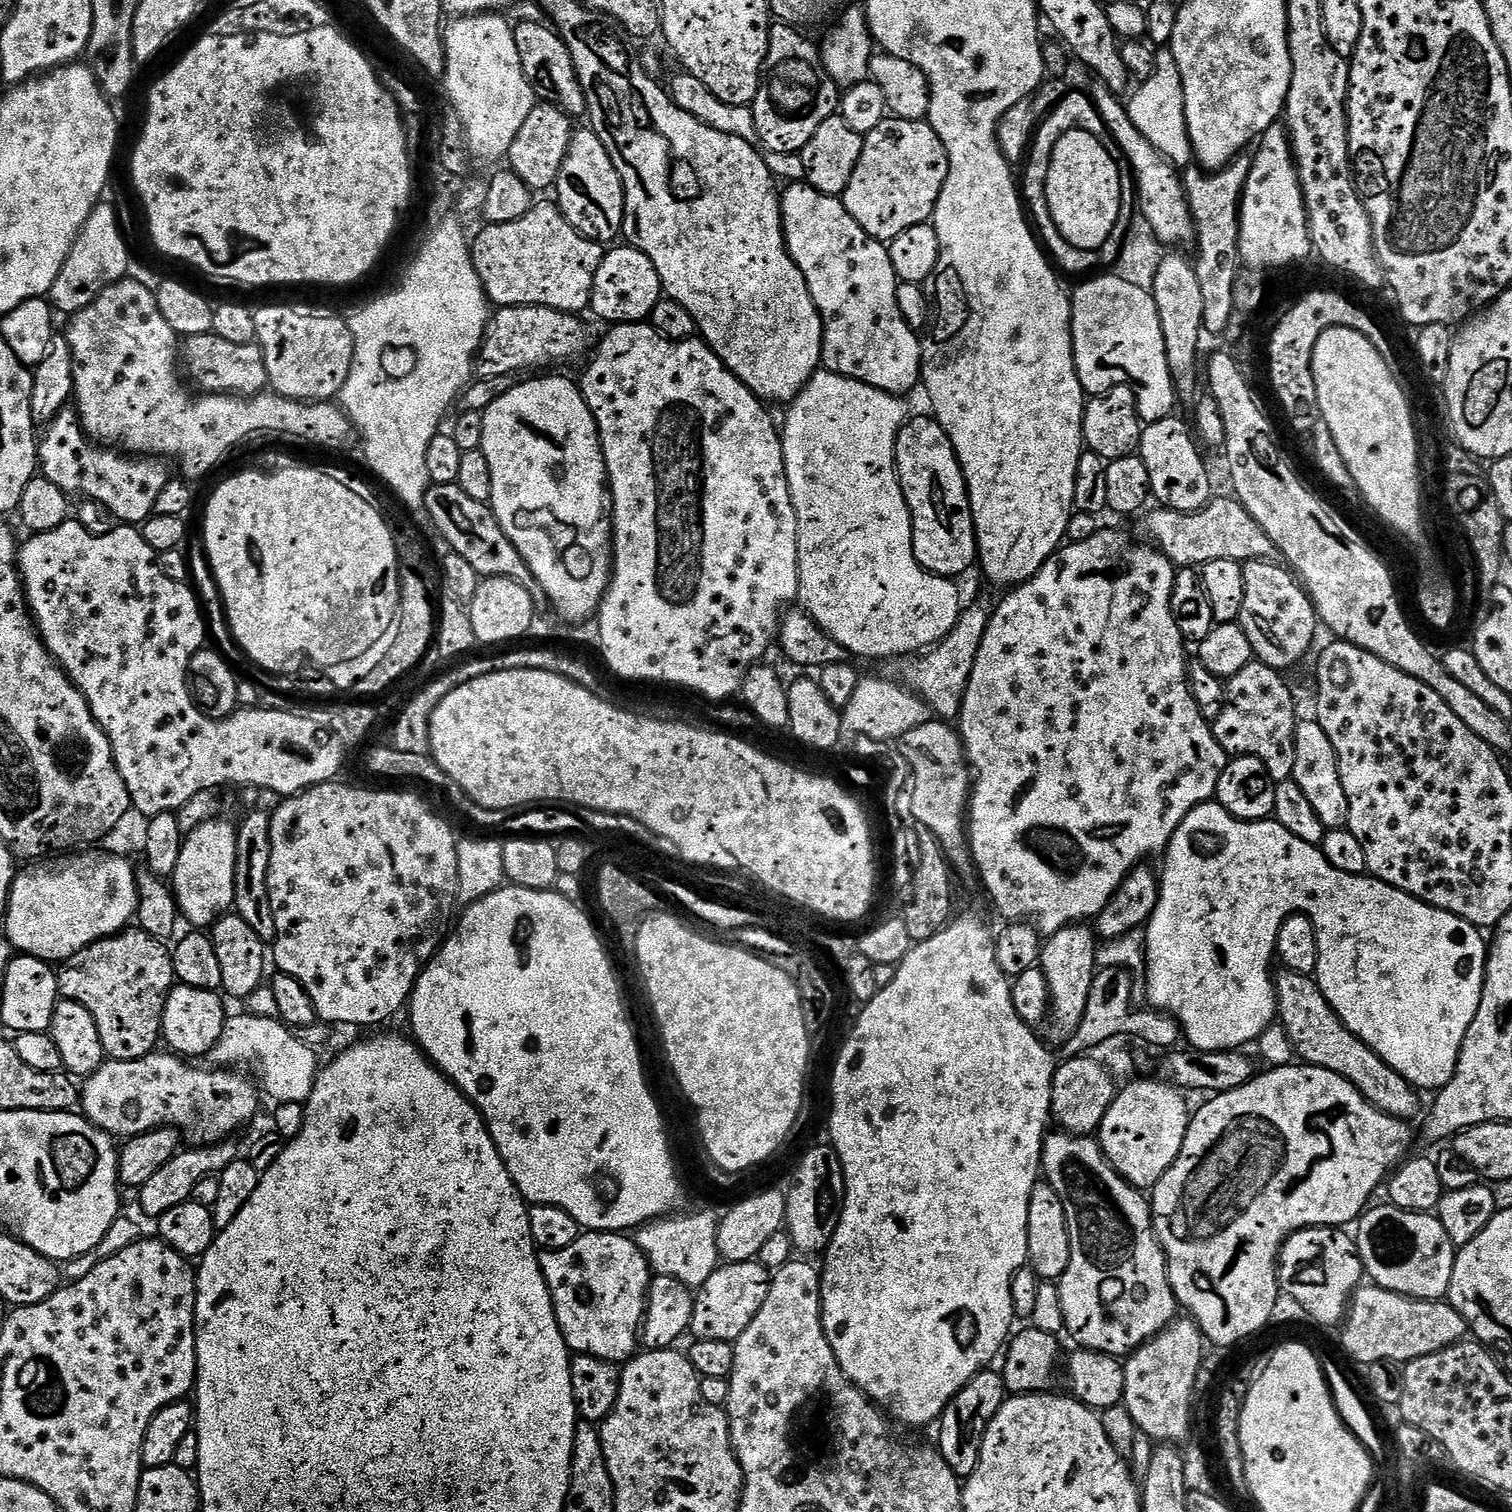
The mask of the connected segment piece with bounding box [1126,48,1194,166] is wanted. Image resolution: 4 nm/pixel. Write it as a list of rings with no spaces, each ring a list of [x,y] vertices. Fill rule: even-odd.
[[[1170,48],[1159,49],[1156,53],[1158,54],[1154,60],[1152,74],[1136,92],[1134,90],[1131,93],[1133,96],[1126,107],[1134,126],[1161,155],[1176,166],[1181,165],[1180,162],[1188,164],[1194,157],[1188,127],[1185,124],[1185,94],[1181,71]]]

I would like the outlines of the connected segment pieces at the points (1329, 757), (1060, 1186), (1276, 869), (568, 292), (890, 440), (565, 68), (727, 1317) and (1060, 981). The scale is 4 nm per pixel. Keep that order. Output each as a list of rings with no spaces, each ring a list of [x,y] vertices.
[[[1314,718],[1301,719],[1296,725],[1292,779],[1302,789],[1302,794],[1306,794],[1325,830],[1348,827],[1350,802],[1346,802],[1346,790],[1342,790],[1338,758],[1334,754],[1334,746],[1330,746],[1330,738],[1326,738],[1326,730],[1322,730]]]
[[[1059,1130],[1045,1135],[1042,1176],[1062,1198],[1070,1230],[1070,1266],[1058,1281],[1064,1332],[1072,1335],[1081,1349],[1127,1358],[1147,1340],[1167,1330],[1178,1316],[1176,1295],[1168,1281],[1168,1257],[1152,1225],[1149,1197],[1118,1175],[1100,1149],[1099,1139],[1092,1136],[1070,1136]]]
[[[1209,802],[1199,804],[1174,830],[1166,851],[1163,853],[1164,873],[1159,873],[1160,893],[1154,906],[1154,914],[1146,925],[1146,973],[1148,972],[1147,1002],[1157,1012],[1163,1012],[1179,1021],[1182,1036],[1189,1040],[1191,1047],[1198,1052],[1231,1052],[1243,1049],[1257,1039],[1256,1028],[1256,976],[1252,972],[1260,972],[1264,968],[1264,944],[1260,939],[1264,936],[1264,915],[1273,912],[1283,917],[1285,914],[1303,914],[1312,918],[1318,938],[1320,960],[1316,964],[1318,983],[1326,1002],[1336,1011],[1338,1018],[1356,1035],[1378,1058],[1382,1058],[1402,1077],[1407,1084],[1417,1090],[1432,1088],[1439,1090],[1447,1086],[1450,1078],[1454,1078],[1454,1070],[1458,1066],[1458,1054],[1462,1042],[1466,1038],[1466,1030],[1470,1030],[1470,1022],[1474,1022],[1474,1014],[1478,1014],[1478,1006],[1484,989],[1484,965],[1488,963],[1489,945],[1481,929],[1470,922],[1450,914],[1446,910],[1438,910],[1386,882],[1377,880],[1371,875],[1355,876],[1342,870],[1334,870],[1330,862],[1326,862],[1323,851],[1310,842],[1302,842],[1302,838],[1294,838],[1286,826],[1282,826],[1274,818],[1267,820],[1239,820],[1230,815],[1221,804]]]
[[[533,203],[532,209],[522,218],[505,224],[483,225],[484,229],[471,241],[474,270],[478,270],[478,278],[482,278],[484,293],[493,305],[502,308],[517,308],[533,304],[539,308],[553,308],[559,312],[580,314],[591,305],[594,278],[598,274],[598,266],[604,260],[605,245],[588,240],[574,226],[570,226],[567,218],[561,214],[555,203]]]
[[[821,370],[816,372],[808,385],[791,404],[787,405],[785,430],[782,433],[784,441],[784,469],[788,479],[788,489],[792,505],[796,511],[798,522],[798,570],[800,571],[800,595],[804,600],[803,607],[809,616],[820,625],[823,632],[827,632],[838,642],[845,651],[862,658],[874,660],[895,659],[898,656],[907,656],[927,650],[938,643],[958,622],[962,611],[960,592],[956,589],[957,581],[947,576],[935,576],[927,572],[914,558],[914,542],[912,541],[912,515],[908,509],[906,498],[902,494],[900,479],[896,473],[896,443],[900,428],[909,419],[910,411],[904,405],[905,401],[889,392],[878,390],[874,386],[866,386],[857,380],[840,376],[837,372]]]
[[[524,20],[520,25],[517,23],[513,27],[518,58],[522,62],[522,74],[526,74],[526,82],[530,82],[537,101],[553,104],[554,107],[562,109],[567,116],[583,117],[588,111],[588,103],[586,94],[578,82],[578,70],[574,70],[574,58],[570,58],[570,50],[563,36],[545,24]]]
[[[747,1260],[737,1264],[721,1263],[720,1267],[714,1270],[714,1274],[710,1274],[710,1278],[706,1278],[706,1282],[695,1293],[696,1301],[692,1315],[691,1335],[696,1340],[730,1340],[735,1342],[744,1333],[746,1326],[750,1326],[750,1322],[754,1322],[754,1314],[758,1314],[758,1310],[762,1310],[762,1302],[766,1302],[769,1279],[769,1269],[761,1266],[756,1260]]]
[[[1084,922],[1065,928],[1063,932],[1058,932],[1043,941],[1038,967],[1046,978],[1050,997],[1050,1015],[1046,1020],[1046,1029],[1048,1028],[1046,1040],[1049,1045],[1061,1046],[1068,1039],[1073,1039],[1078,1026],[1082,1025],[1090,986],[1098,971],[1097,951],[1098,937]]]

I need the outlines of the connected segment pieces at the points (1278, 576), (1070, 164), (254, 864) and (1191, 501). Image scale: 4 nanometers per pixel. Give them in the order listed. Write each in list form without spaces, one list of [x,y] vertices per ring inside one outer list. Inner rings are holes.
[[[1249,560],[1244,564],[1246,598],[1242,598],[1240,629],[1252,647],[1255,659],[1266,666],[1289,670],[1312,648],[1316,640],[1316,606],[1301,581],[1283,563]]]
[[[1070,130],[1054,146],[1046,178],[1046,202],[1054,226],[1070,246],[1083,252],[1100,252],[1120,220],[1120,168],[1094,134]]]
[[[255,810],[244,821],[239,821],[236,830],[236,902],[235,915],[242,918],[258,934],[258,938],[265,942],[276,939],[274,926],[274,910],[270,906],[270,890],[268,889],[268,871],[270,870],[270,826],[269,813]]]
[[[1173,414],[1167,416],[1165,420],[1159,420],[1153,424],[1144,424],[1140,434],[1138,455],[1142,458],[1142,462],[1146,462],[1146,471],[1150,474],[1152,496],[1157,505],[1175,512],[1197,512],[1205,508],[1208,501],[1213,499],[1212,480],[1208,477],[1208,468],[1204,465],[1203,454],[1200,453],[1202,448],[1193,429],[1189,425],[1187,428],[1178,417],[1179,415]]]

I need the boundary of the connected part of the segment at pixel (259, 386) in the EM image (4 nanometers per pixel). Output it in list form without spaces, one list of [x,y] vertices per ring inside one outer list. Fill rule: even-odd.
[[[211,331],[201,336],[189,336],[182,344],[182,360],[187,375],[189,372],[196,379],[196,384],[200,387],[197,389],[204,394],[258,396],[269,387],[264,355],[255,342],[226,342],[226,338],[218,338]]]

